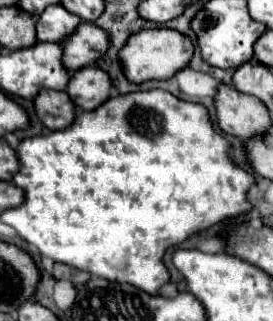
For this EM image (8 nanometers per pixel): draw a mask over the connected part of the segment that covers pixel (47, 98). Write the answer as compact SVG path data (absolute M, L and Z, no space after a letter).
M40 90L34 98L34 110L48 130L62 130L76 116L76 106L72 106L68 94L58 90Z

